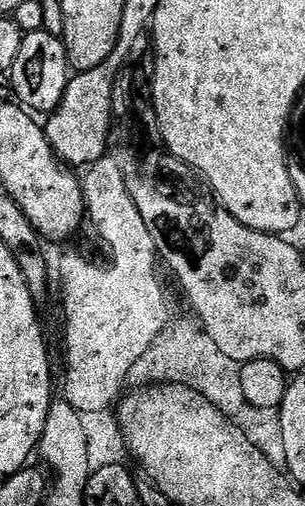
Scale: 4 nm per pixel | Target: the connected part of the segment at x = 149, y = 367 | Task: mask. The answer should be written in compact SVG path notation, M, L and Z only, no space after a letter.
M194 316L180 321L175 320L167 326L159 337L156 337L148 352L140 361L136 361L129 370L128 381L137 386L147 386L149 383L184 384L206 396L222 413L238 428L242 429L253 444L256 444L268 461L279 469L285 468L285 444L283 425L279 418L279 410L258 409L248 404L241 385L242 364L225 356L212 337L203 330L203 323Z

